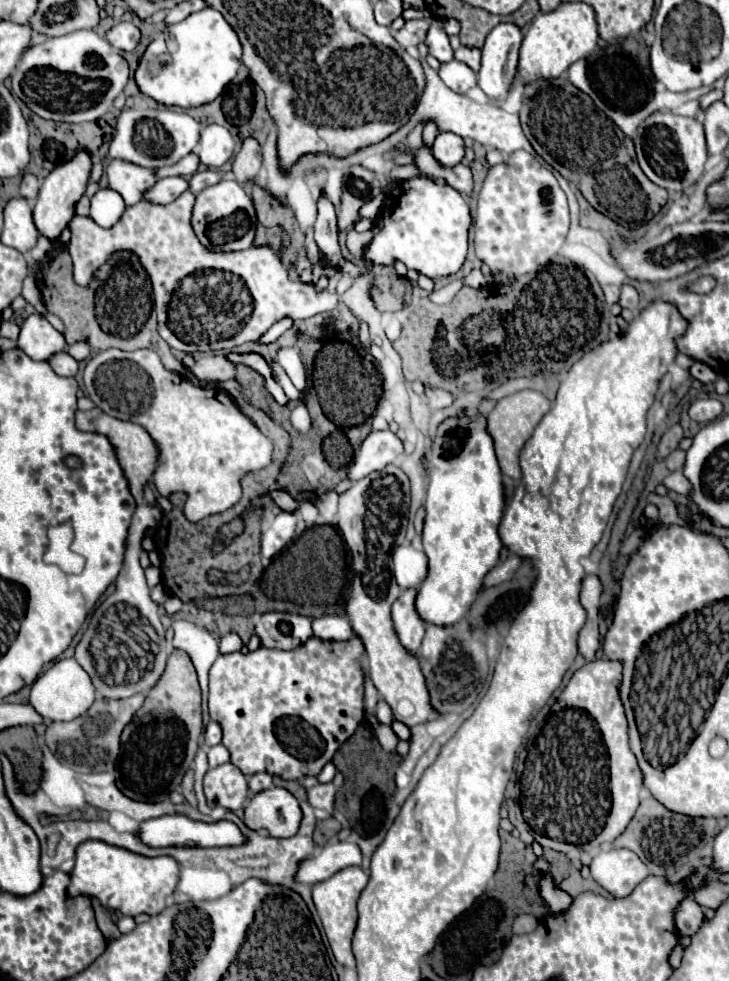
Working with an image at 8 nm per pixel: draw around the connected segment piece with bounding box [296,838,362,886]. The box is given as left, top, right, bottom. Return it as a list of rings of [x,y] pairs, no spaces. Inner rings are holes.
[[[334,838],[314,858],[300,862],[300,874],[296,874],[296,878],[300,878],[300,882],[308,886],[314,886],[316,882],[330,878],[342,868],[360,866],[360,864],[362,864],[362,852],[358,844]]]

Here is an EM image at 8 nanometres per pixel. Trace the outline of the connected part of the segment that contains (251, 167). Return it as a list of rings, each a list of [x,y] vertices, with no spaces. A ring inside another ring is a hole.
[[[246,138],[232,164],[232,174],[234,174],[236,182],[244,184],[244,182],[252,180],[258,174],[260,164],[262,164],[262,148],[260,148],[258,140]]]

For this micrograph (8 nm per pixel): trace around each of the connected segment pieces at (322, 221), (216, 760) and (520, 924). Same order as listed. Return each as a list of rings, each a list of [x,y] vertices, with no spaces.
[[[322,190],[318,200],[318,218],[314,222],[314,238],[318,248],[324,252],[330,266],[336,266],[340,260],[338,230],[336,230],[336,210],[328,194]]]
[[[216,744],[212,748],[208,748],[208,762],[210,762],[210,768],[216,768],[220,764],[226,764],[230,762],[230,752],[224,744]]]
[[[524,914],[524,916],[518,916],[512,924],[512,932],[514,934],[528,934],[528,932],[534,932],[538,926],[538,918],[534,918],[532,914]]]

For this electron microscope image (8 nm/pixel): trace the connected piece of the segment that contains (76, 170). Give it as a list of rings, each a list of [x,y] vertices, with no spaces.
[[[78,148],[70,160],[58,164],[44,178],[40,194],[36,198],[36,206],[34,206],[34,222],[36,222],[36,228],[40,230],[40,234],[44,234],[50,240],[56,240],[60,236],[60,232],[68,226],[68,222],[74,218],[76,200],[80,200],[86,192],[86,186],[90,180],[90,170],[92,170],[90,152],[84,148]]]

